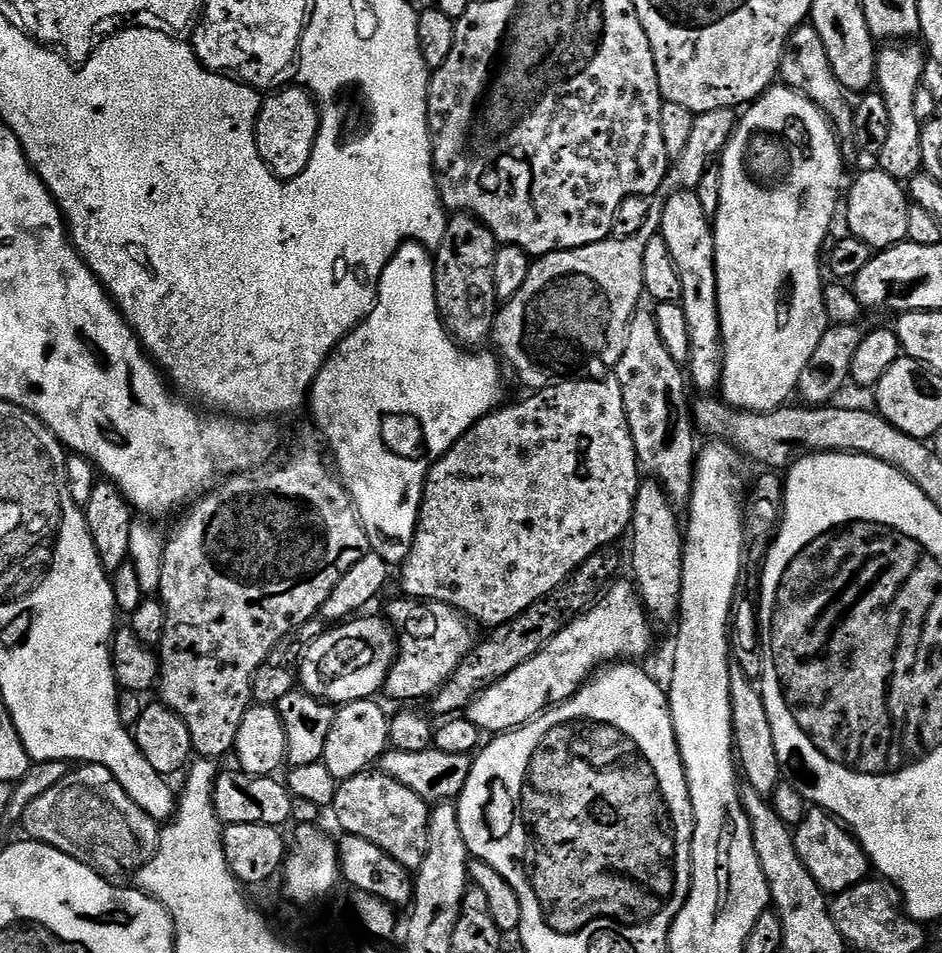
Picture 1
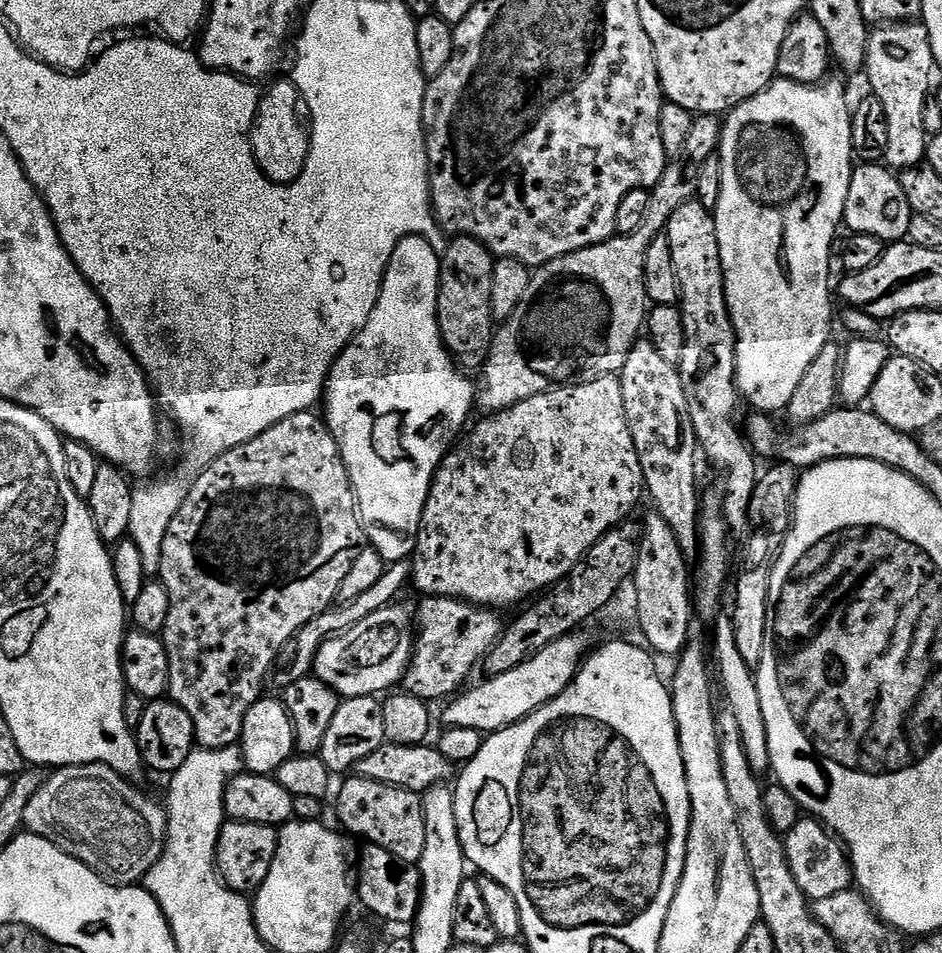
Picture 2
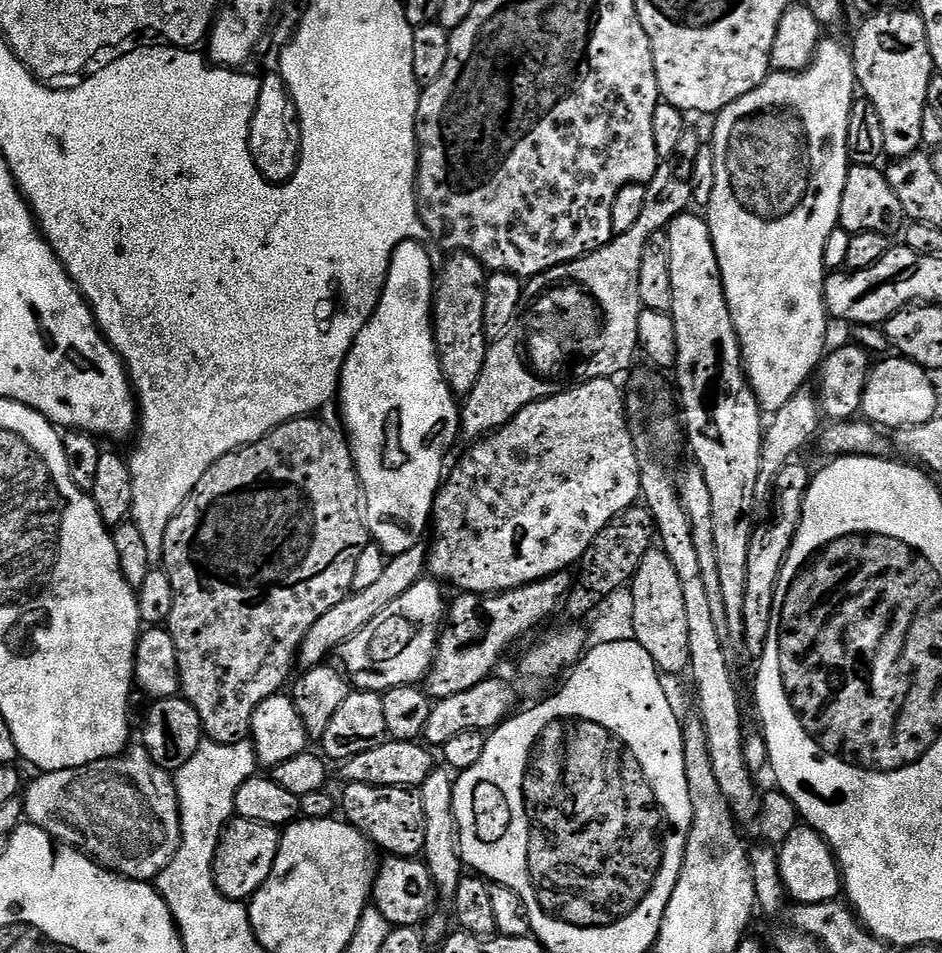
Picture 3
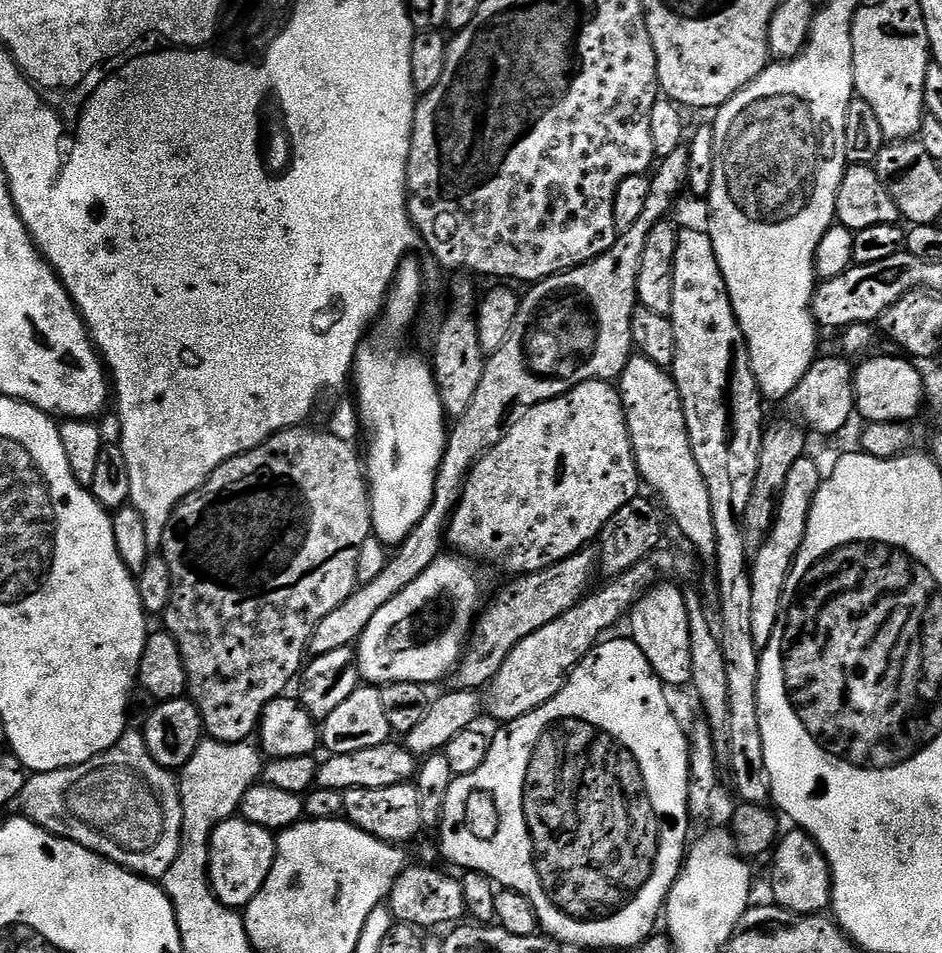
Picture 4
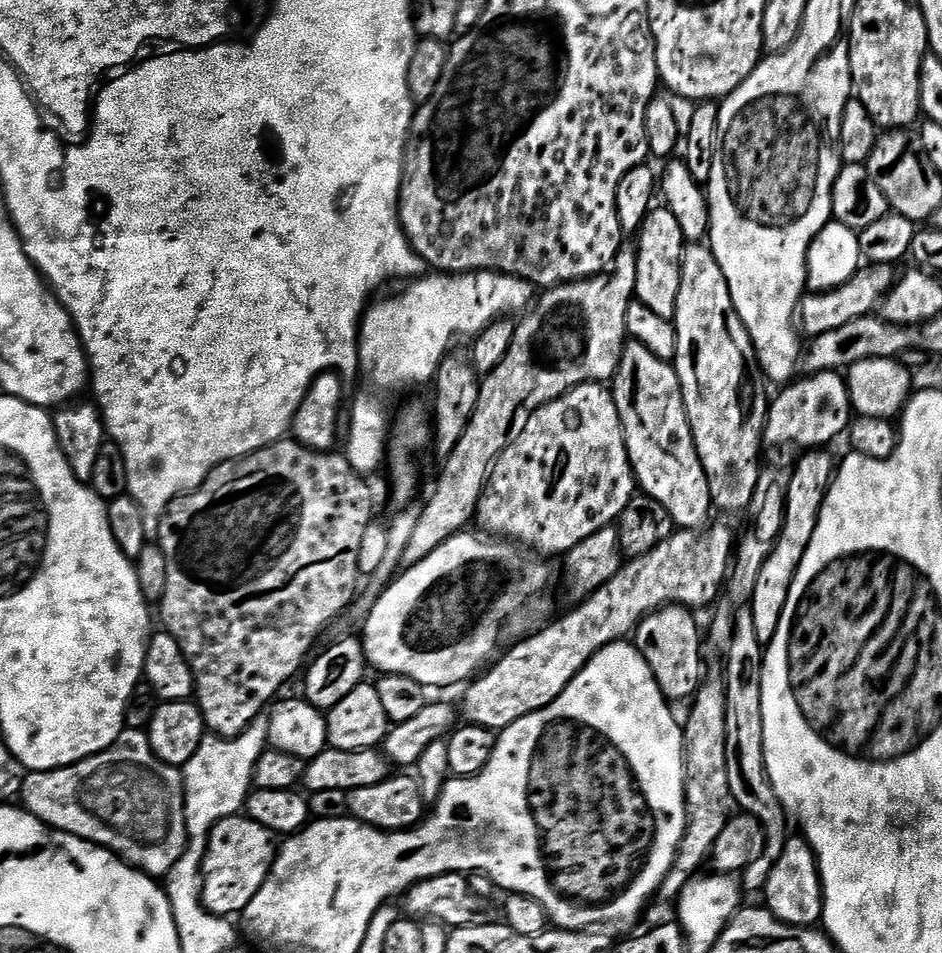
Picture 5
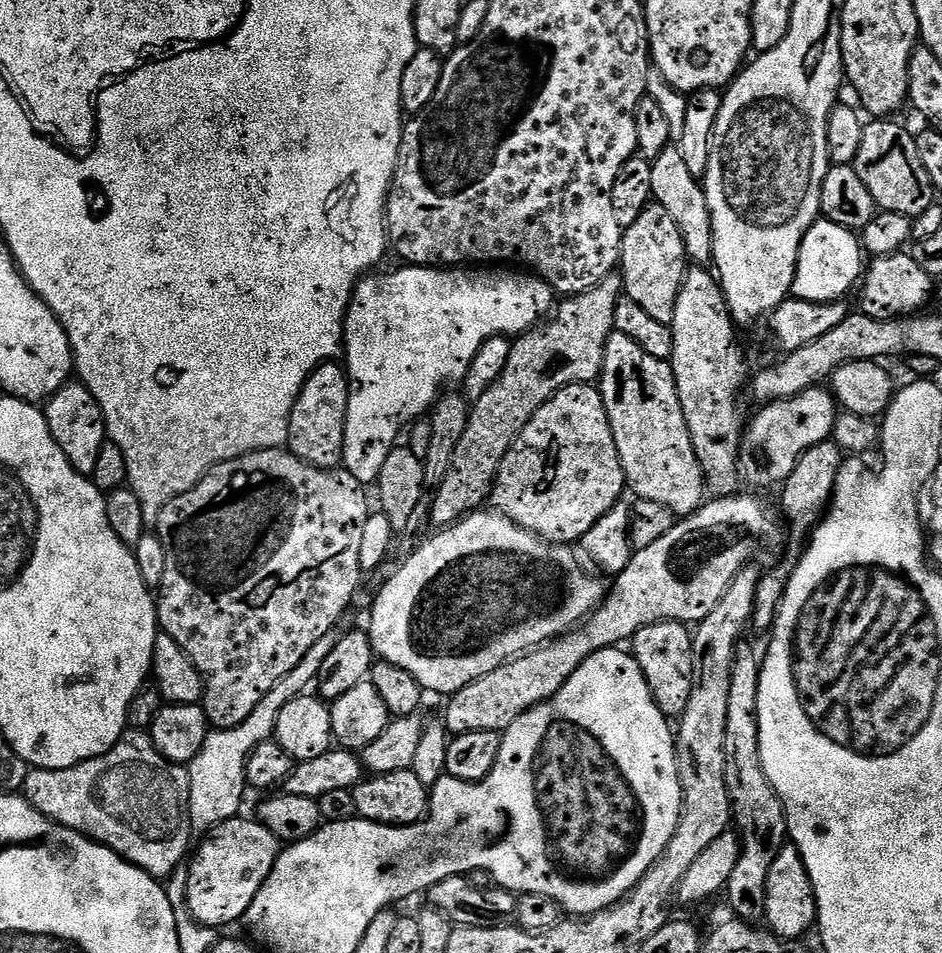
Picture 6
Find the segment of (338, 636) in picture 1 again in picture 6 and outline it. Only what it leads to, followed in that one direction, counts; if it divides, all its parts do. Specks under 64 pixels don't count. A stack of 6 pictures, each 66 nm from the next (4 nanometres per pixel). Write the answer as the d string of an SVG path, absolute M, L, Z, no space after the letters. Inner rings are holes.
M495 510L471 512L469 516L456 521L455 524L449 524L446 528L439 529L435 534L437 536L429 535L420 547L401 563L404 565L385 582L384 589L376 596L376 601L375 598L371 601L372 625L367 625L366 628L368 635L372 637L373 653L379 659L390 662L394 666L402 666L402 670L414 674L414 678L420 683L425 693L441 692L444 698L451 697L452 693L490 674L490 670L502 666L507 660L515 660L517 656L522 656L542 644L547 644L550 640L559 640L573 628L579 628L604 602L606 584L599 580L601 579L599 575L591 576L580 565L581 557L579 555L576 557L569 545L553 544L550 540L543 540L540 536L535 536L533 532L527 532L526 529L518 527L517 524L510 522Z

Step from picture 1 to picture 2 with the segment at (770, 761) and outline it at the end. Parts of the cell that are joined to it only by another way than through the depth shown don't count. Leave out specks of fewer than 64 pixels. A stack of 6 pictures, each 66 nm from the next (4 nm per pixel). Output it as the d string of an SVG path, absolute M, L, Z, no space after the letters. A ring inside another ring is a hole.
M719 613L717 615L716 632L714 634L714 652L720 674L720 682L726 700L725 705L734 714L734 719L738 723L738 730L742 735L742 742L746 748L747 761L750 762L751 769L757 774L764 774L771 769L770 746L766 738L766 718L762 718L762 702L758 698L758 688L753 669L746 666L742 659L742 654L738 651L737 643L734 639L732 618L729 613Z

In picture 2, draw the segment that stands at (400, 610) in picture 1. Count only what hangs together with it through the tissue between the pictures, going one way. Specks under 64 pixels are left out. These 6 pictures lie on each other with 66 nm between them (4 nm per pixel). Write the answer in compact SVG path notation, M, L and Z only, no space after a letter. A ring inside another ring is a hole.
M424 596L421 601L420 609L415 609L414 612L418 631L415 633L412 645L412 660L404 671L402 688L409 696L419 700L444 702L455 697L469 683L469 681L467 682L468 675L475 668L477 671L483 665L486 654L494 646L494 642L498 642L506 624L505 621L500 621L501 613L499 611L469 604L466 600L455 600L449 596Z

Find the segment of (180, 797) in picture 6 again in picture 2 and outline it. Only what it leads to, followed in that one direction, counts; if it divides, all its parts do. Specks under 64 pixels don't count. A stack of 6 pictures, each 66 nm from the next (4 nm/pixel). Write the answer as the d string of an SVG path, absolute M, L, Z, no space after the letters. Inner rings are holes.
M74 764L67 768L57 768L45 779L42 790L38 790L38 794L34 794L34 798L30 798L30 806L26 806L24 811L23 827L36 836L46 838L54 846L58 846L76 860L81 860L86 867L97 872L105 880L121 886L135 885L137 882L143 881L144 875L151 870L154 862L158 862L158 858L162 854L164 840L168 837L168 814L163 803L155 804L150 797L143 796L132 784L135 783L129 782L105 764Z

